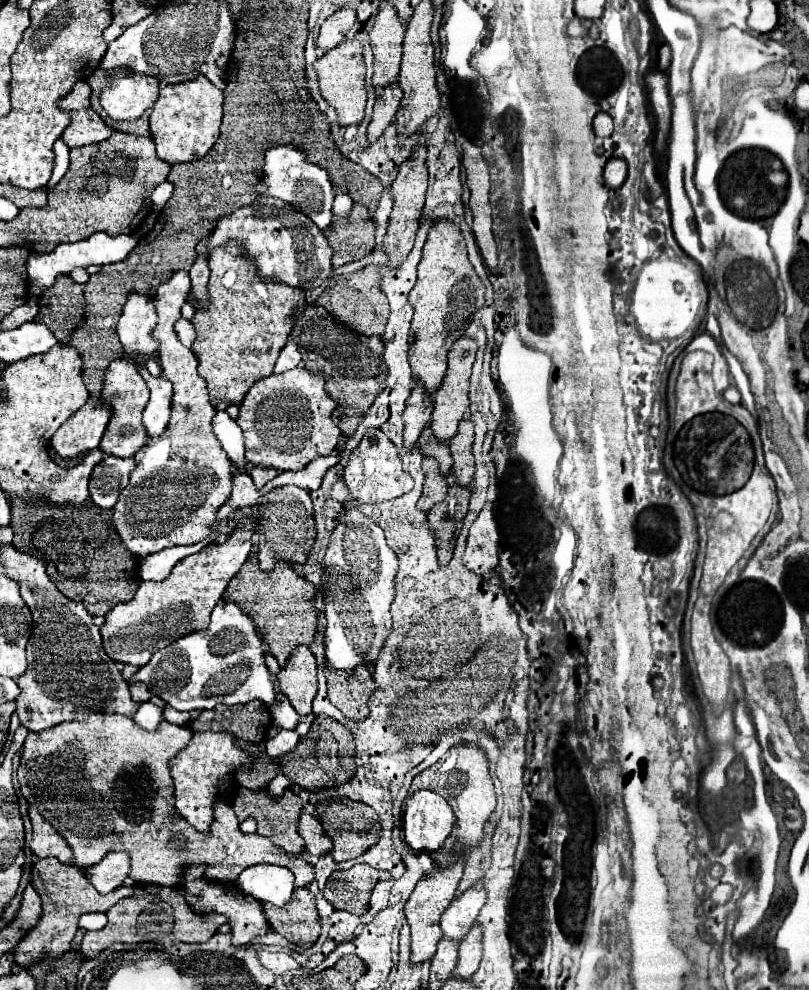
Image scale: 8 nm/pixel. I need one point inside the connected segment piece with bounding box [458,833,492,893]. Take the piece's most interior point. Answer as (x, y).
(477, 862)

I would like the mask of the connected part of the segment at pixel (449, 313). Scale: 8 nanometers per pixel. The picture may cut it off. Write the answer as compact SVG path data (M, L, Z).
M438 221L430 229L418 263L418 281L408 295L408 303L414 307L408 349L410 371L424 385L424 391L434 395L442 385L450 347L464 335L474 313L484 305L484 285L468 261L464 237L454 223Z

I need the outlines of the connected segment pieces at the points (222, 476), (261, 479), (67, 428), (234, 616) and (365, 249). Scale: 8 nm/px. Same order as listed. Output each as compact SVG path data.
M174 273L170 281L158 287L154 297L158 325L152 337L158 341L156 359L166 377L174 385L170 423L158 437L146 437L144 447L134 455L136 469L130 473L130 483L120 493L112 525L126 549L134 555L152 555L174 545L192 545L208 539L214 531L220 537L230 537L232 517L218 517L220 507L232 493L232 463L222 451L220 441L212 431L216 409L208 401L204 379L198 375L198 359L176 335L174 323L180 319L180 307L190 291L188 273Z
M254 465L252 467L252 471L250 471L250 475L252 475L252 479L254 479L254 483L256 483L256 487L262 487L266 481L270 481L270 479L274 479L276 475L278 475L280 471L276 471L276 469L268 469L268 467L258 467L258 465Z
M92 401L80 407L50 439L52 449L62 459L72 459L76 455L88 453L100 445L102 433L110 419L110 405Z
M220 601L214 607L208 629L190 633L174 645L152 655L150 663L134 673L134 681L148 685L150 693L164 699L174 709L204 711L214 709L216 703L236 705L258 699L274 703L274 685L264 663L264 643L250 617L246 617L234 603Z
M354 203L348 219L342 219L324 231L326 239L334 251L332 265L340 267L348 261L360 259L374 249L374 229L372 219L364 205Z

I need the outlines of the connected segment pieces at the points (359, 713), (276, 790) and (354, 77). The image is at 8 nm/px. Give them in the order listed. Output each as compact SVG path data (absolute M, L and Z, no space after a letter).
M358 665L352 673L324 667L328 697L348 719L362 721L368 715L368 697L374 689L372 675L368 667Z
M278 771L276 777L274 777L274 779L270 781L270 785L268 785L268 791L272 793L272 797L276 797L276 795L282 795L288 787L290 787L288 777L286 777L282 771Z
M342 41L338 47L330 49L324 57L314 63L314 71L318 73L318 87L328 105L332 105L338 113L338 125L350 127L362 121L364 105L366 105L366 89L364 89L364 59L362 59L362 43L360 41Z

